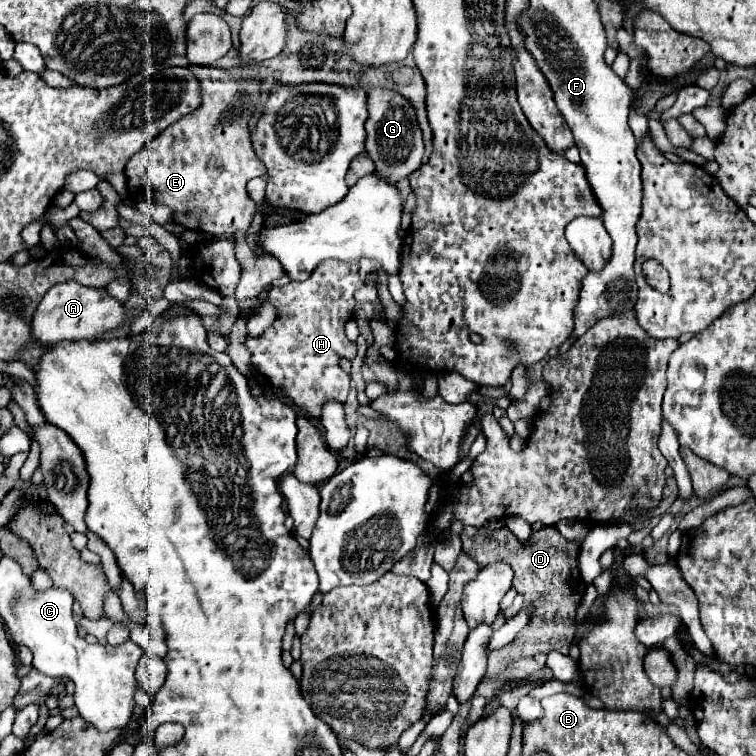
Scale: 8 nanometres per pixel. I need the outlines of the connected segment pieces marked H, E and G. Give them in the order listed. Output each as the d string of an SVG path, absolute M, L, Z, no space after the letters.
M325 261L305 281L271 287L267 301L277 311L275 323L259 337L245 337L245 345L251 351L251 365L267 377L273 391L317 421L327 401L347 401L349 375L339 367L339 359L353 359L357 355L357 343L345 337L345 323L353 315L353 293L361 285L357 261Z
M189 65L195 79L201 83L201 103L199 107L169 125L157 137L145 143L145 147L135 153L125 165L127 187L135 197L153 199L157 203L165 203L173 209L173 221L191 231L205 231L217 237L245 233L253 221L257 205L247 195L247 183L255 177L267 173L265 165L255 157L253 145L249 141L249 119L257 111L259 103L259 81L237 81L231 79L227 69L199 67Z
M367 89L367 111L369 117L365 121L367 129L365 151L369 159L373 159L377 175L395 185L397 181L401 181L403 177L411 175L415 169L421 167L423 139L413 107L409 105L409 101L405 101L405 97L397 95L395 91Z

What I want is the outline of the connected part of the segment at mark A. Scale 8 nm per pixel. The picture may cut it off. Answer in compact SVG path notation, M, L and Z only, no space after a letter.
M65 281L53 285L37 305L31 321L31 339L41 345L55 345L65 339L95 339L107 331L119 329L129 321L131 311L119 299L111 297L107 289L85 287L77 281Z

